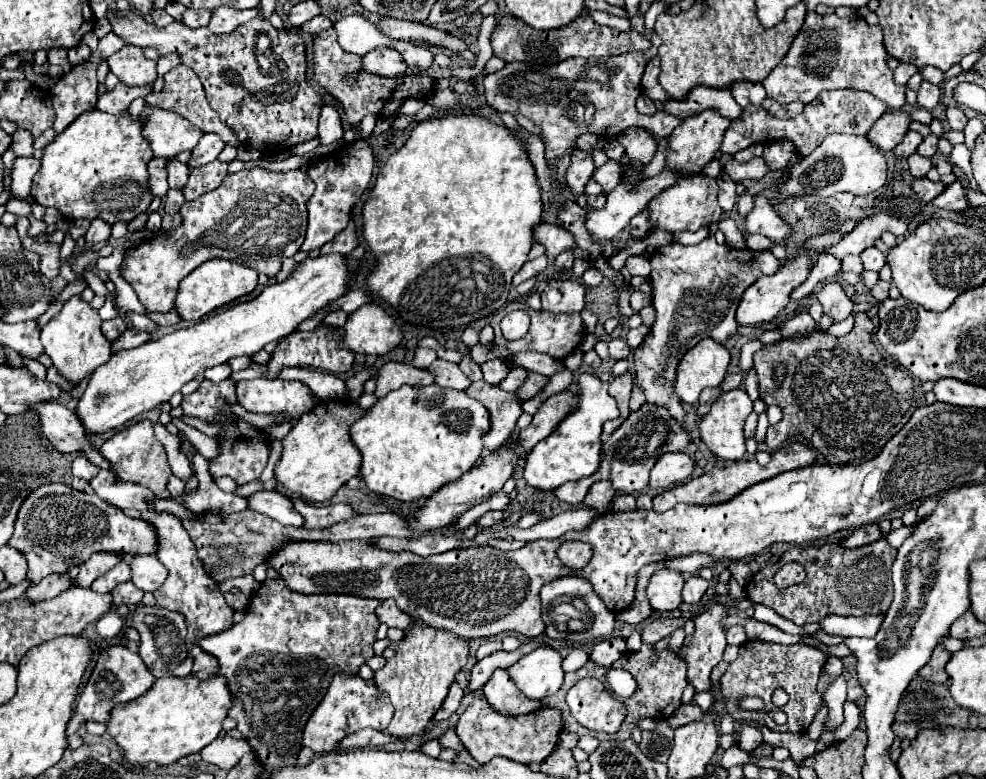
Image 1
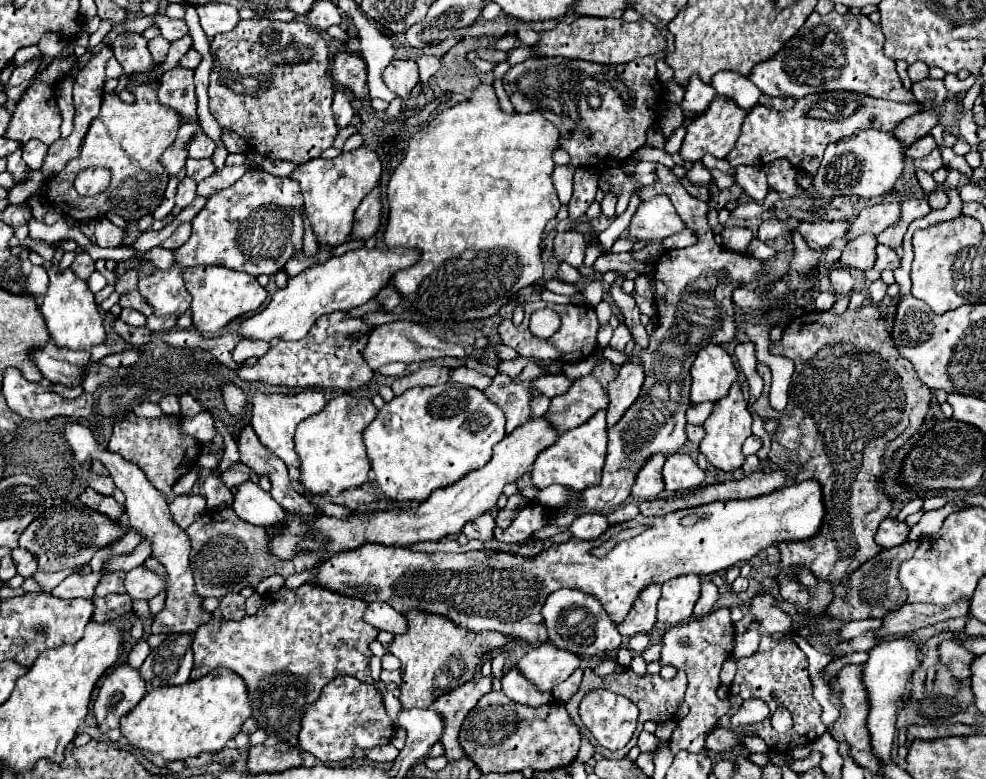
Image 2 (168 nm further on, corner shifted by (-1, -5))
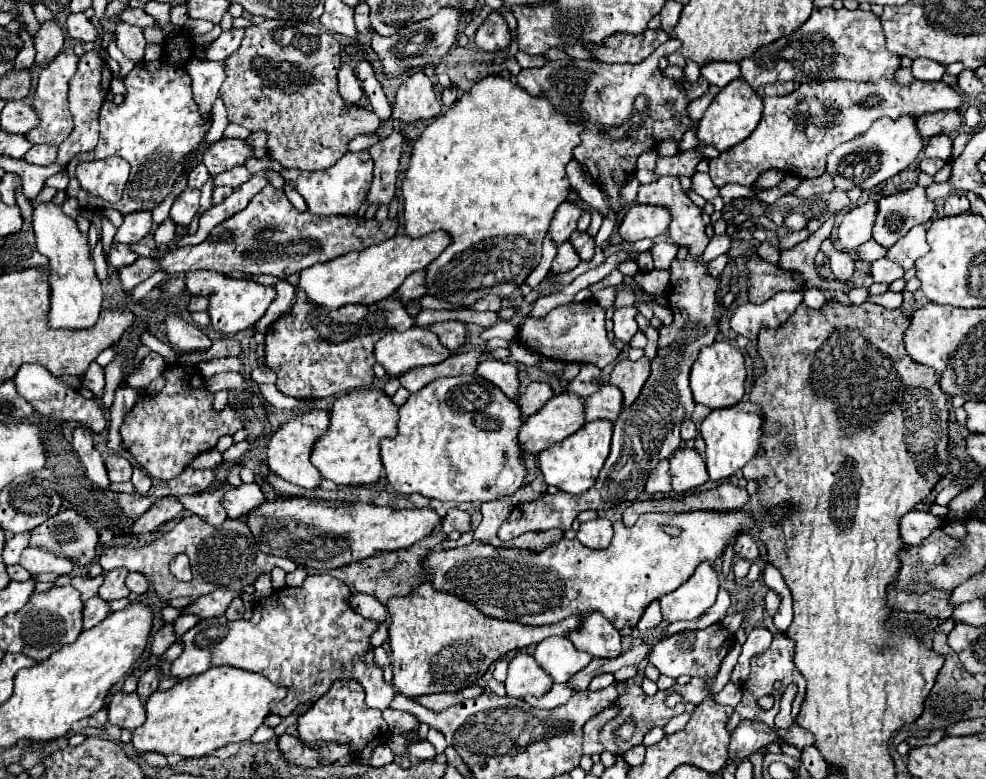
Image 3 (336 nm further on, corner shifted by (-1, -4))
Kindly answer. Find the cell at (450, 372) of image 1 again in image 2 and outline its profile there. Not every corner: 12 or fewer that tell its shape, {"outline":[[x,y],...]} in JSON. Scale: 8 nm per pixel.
{"outline":[[456,367],[450,383],[486,389],[492,377],[468,367]]}

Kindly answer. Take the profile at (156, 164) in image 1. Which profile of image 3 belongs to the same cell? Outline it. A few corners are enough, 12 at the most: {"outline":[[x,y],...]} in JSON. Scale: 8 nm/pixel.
{"outline":[[192,58],[184,68],[192,78],[198,112],[210,122],[224,62]]}

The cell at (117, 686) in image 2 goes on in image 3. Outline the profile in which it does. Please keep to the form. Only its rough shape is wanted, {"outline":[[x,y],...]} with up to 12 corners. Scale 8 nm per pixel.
{"outline":[[116,692],[108,722],[126,730],[144,724],[144,704],[136,692]]}

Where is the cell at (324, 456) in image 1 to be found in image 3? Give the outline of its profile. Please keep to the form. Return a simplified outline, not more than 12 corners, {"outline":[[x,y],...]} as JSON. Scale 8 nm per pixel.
{"outline":[[382,390],[340,396],[310,462],[334,484],[380,478],[396,434]]}

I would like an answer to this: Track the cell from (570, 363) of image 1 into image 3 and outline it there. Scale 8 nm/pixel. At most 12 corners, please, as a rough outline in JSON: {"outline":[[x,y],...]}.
{"outline":[[604,384],[584,398],[586,422],[616,420],[622,392]]}

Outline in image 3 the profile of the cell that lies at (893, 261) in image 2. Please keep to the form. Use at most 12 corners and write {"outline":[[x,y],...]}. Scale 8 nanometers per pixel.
{"outline":[[912,228],[886,258],[904,270],[928,252],[926,228]]}

